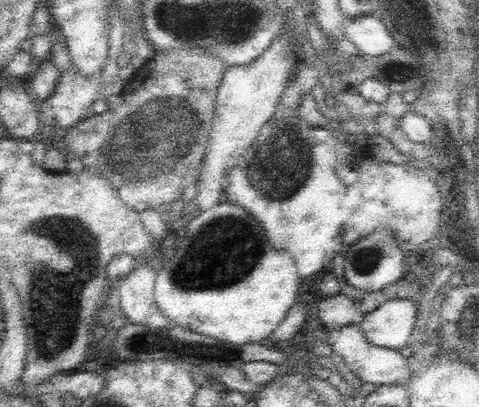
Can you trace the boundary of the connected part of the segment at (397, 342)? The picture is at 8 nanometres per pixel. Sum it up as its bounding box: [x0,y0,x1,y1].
[358,299,417,352]

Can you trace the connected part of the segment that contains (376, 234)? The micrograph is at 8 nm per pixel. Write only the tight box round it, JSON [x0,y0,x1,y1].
[344,229,409,293]

